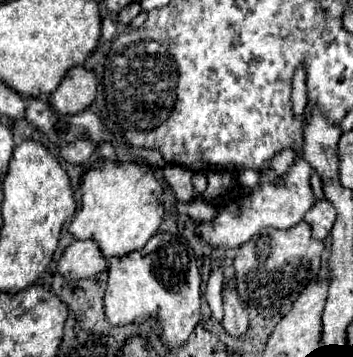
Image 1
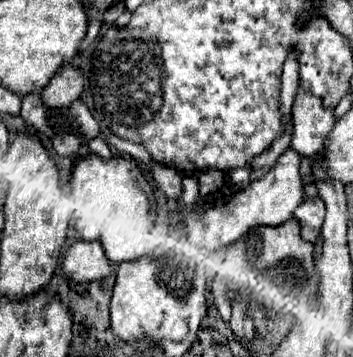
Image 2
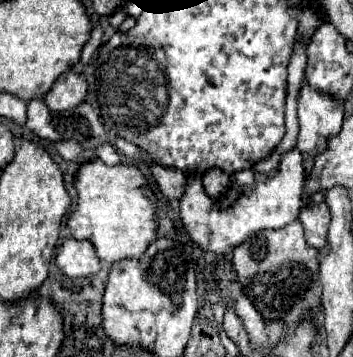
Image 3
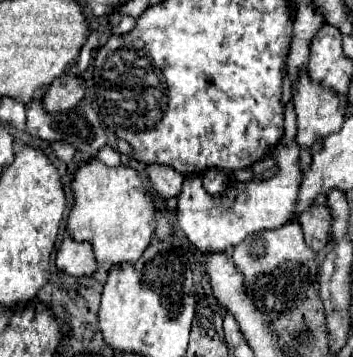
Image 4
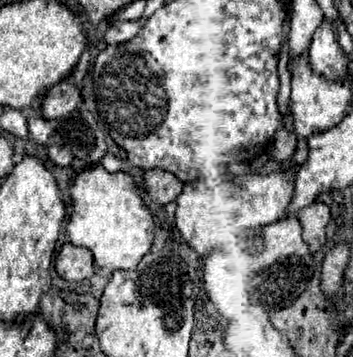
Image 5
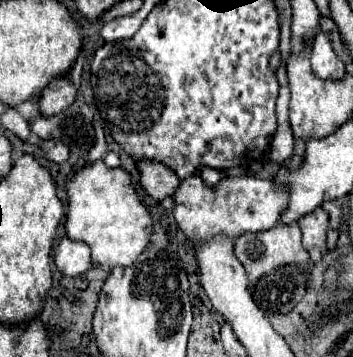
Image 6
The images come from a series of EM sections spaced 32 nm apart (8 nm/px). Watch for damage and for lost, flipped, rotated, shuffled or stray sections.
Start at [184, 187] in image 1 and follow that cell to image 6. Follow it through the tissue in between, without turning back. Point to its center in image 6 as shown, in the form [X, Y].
[157, 180]

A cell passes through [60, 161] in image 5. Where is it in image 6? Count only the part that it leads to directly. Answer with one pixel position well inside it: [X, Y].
[57, 152]

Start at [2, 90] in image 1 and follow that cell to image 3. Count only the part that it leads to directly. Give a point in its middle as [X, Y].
[8, 107]

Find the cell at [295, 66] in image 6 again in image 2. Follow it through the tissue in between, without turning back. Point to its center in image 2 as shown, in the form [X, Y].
[312, 124]

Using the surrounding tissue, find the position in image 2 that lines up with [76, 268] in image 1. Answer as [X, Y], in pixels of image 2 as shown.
[84, 269]

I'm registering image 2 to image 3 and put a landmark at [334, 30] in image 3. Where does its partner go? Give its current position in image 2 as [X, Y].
[328, 27]

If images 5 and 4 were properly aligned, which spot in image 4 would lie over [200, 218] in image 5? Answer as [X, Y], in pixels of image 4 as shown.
[198, 213]

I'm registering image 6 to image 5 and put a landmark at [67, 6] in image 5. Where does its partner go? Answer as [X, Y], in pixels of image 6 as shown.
[67, 1]

